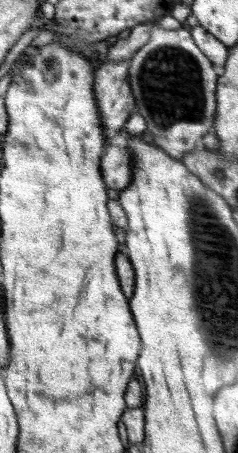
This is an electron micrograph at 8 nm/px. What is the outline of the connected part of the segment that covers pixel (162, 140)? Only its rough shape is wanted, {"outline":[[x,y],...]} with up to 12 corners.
{"outline":[[186,28],[130,59],[138,112],[182,161],[213,131],[219,75]]}

